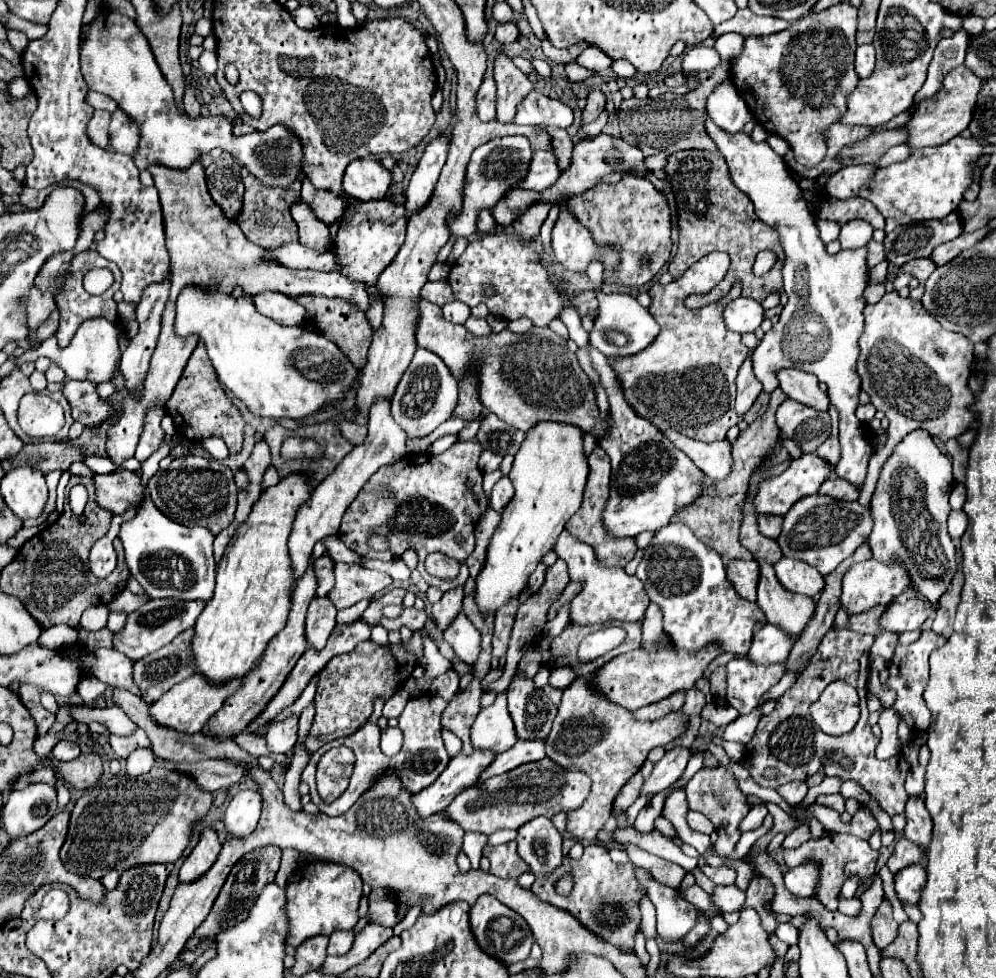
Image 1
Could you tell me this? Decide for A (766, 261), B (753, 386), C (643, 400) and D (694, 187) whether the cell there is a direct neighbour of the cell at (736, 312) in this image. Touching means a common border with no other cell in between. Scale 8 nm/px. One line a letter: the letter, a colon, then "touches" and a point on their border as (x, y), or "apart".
A: apart
B: apart
C: touches (724, 322)
D: touches (751, 298)

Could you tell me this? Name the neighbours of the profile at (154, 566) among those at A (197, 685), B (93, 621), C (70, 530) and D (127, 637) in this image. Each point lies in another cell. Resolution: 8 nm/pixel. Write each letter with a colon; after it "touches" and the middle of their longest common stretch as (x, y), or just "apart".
A: apart
B: apart
C: touches (127, 565)
D: touches (179, 599)

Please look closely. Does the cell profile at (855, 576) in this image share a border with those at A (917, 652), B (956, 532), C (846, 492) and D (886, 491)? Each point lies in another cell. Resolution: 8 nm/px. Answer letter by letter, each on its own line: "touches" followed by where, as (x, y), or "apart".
A: apart
B: apart
C: apart
D: touches (901, 564)

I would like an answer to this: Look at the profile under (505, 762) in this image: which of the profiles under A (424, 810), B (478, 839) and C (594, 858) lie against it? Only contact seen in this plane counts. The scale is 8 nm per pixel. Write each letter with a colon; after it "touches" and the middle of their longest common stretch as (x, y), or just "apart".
A: touches (486, 768)
B: apart
C: apart

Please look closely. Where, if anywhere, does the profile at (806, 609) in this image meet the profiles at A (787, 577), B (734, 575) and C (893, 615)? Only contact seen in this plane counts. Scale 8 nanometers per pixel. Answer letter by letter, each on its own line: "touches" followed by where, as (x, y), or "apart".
A: touches (786, 588)
B: touches (758, 580)
C: apart

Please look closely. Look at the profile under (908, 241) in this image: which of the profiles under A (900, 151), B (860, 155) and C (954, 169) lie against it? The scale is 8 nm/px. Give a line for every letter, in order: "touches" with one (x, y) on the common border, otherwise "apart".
A: apart
B: apart
C: touches (921, 221)

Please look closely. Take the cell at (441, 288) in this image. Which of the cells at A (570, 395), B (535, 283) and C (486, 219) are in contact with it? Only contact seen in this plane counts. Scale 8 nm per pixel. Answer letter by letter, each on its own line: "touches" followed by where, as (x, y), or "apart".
A: touches (431, 302)
B: touches (452, 289)
C: apart

